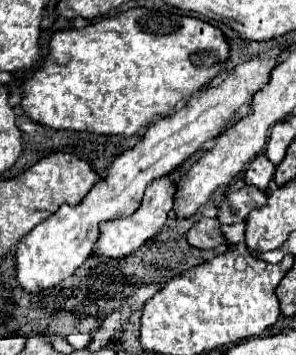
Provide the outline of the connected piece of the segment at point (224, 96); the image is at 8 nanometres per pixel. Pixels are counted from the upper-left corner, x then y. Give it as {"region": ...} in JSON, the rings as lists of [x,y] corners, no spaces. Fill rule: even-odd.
{"region":[[[268,50],[260,58],[238,64],[220,86],[208,86],[206,94],[192,96],[190,102],[172,116],[156,120],[156,124],[146,130],[144,138],[134,148],[112,160],[108,176],[100,180],[78,206],[60,206],[58,212],[34,226],[16,246],[16,280],[22,290],[34,294],[54,288],[64,278],[72,276],[74,270],[92,254],[94,240],[98,240],[98,224],[102,220],[116,220],[134,214],[142,202],[144,190],[152,180],[170,174],[208,140],[218,136],[228,124],[250,112],[252,94],[260,90],[264,82],[268,82],[270,70],[278,62],[278,56],[280,50]]]}

